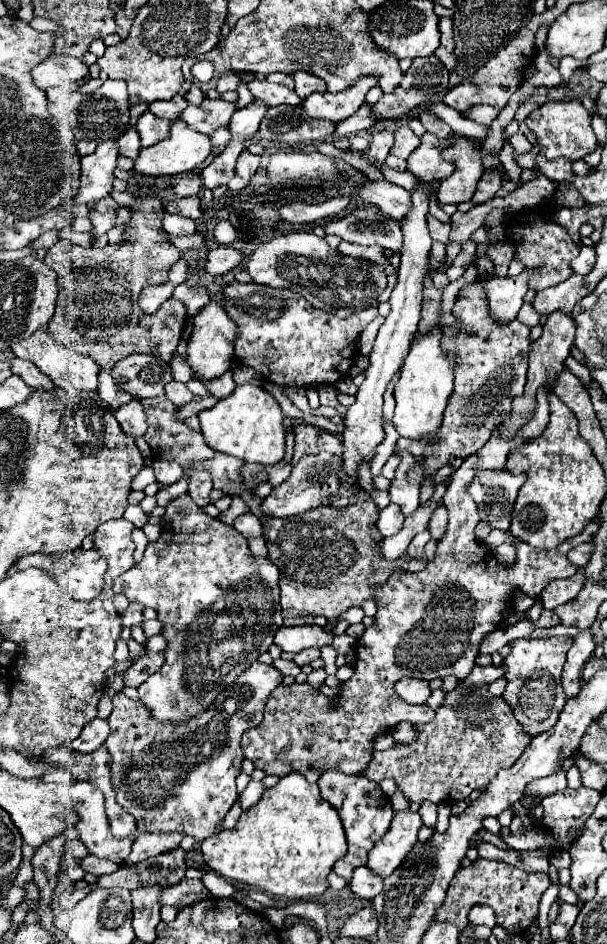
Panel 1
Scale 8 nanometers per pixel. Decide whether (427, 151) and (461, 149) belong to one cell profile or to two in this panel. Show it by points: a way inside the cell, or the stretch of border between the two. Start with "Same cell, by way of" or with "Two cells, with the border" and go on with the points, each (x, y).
Two cells, with the border (440, 181), (451, 176), (451, 173), (454, 173), (455, 170), (455, 164), (450, 159), (443, 157), (443, 151), (446, 151), (457, 139), (468, 139)

